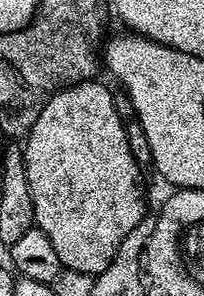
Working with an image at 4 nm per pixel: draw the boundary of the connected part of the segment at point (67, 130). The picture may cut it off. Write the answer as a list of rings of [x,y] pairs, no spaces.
[[[92,80],[89,82],[78,82],[76,86],[70,86],[60,94],[54,94],[45,104],[45,108],[41,108],[41,116],[37,116],[31,131],[25,135],[26,142],[27,147],[21,151],[21,157],[25,164],[25,172],[29,176],[29,192],[33,196],[35,226],[41,232],[45,232],[45,236],[49,236],[49,240],[53,243],[53,249],[57,251],[57,256],[66,269],[73,272],[85,272],[92,276],[105,272],[105,268],[109,268],[109,260],[113,260],[113,256],[117,256],[117,248],[121,248],[121,240],[125,240],[125,236],[129,236],[129,232],[133,232],[133,228],[137,228],[137,224],[149,210],[146,200],[143,199],[144,171],[129,150],[129,143],[126,139],[125,119],[117,112],[114,93],[110,89],[107,91],[99,83],[99,80]]]

